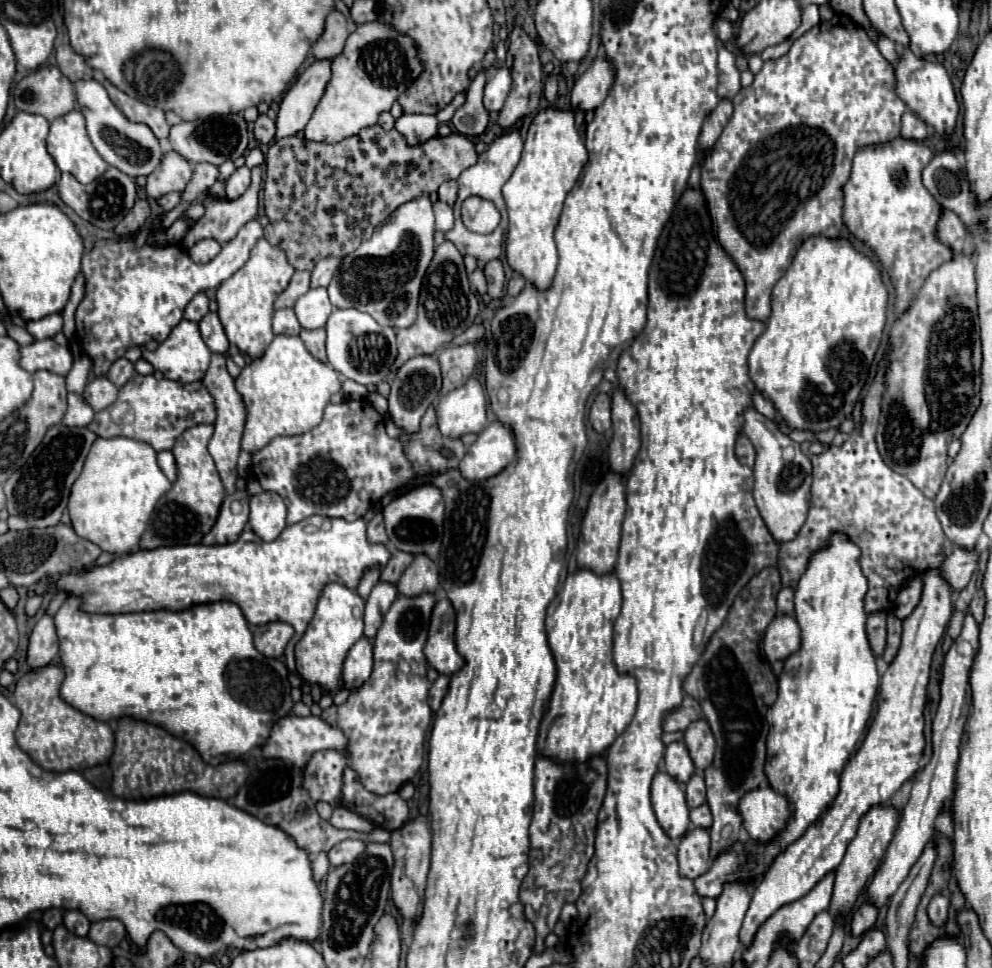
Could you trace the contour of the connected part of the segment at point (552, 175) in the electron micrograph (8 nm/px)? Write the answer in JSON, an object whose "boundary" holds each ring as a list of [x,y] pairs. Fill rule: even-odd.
{"boundary":[[[547,108],[533,118],[525,138],[521,162],[503,186],[503,198],[509,214],[509,230],[505,242],[507,262],[513,272],[523,276],[527,284],[535,286],[537,290],[551,288],[557,268],[553,230],[561,214],[565,196],[575,186],[585,162],[587,150],[575,128],[573,112]]]}

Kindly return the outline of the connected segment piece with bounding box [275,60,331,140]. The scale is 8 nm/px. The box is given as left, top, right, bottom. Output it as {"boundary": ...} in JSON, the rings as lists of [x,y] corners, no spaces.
{"boundary":[[[317,60],[295,80],[295,84],[291,84],[277,112],[275,140],[303,132],[325,92],[325,84],[329,82],[329,78],[331,60]]]}

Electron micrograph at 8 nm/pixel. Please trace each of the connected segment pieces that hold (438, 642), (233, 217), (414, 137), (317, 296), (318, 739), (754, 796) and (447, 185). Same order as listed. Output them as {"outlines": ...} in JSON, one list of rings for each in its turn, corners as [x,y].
{"outlines":[[[[447,598],[439,600],[433,608],[425,656],[429,666],[445,676],[451,676],[463,666],[463,658],[455,650],[455,610]]],[[[255,166],[251,168],[253,172],[253,180],[251,180],[251,186],[245,190],[245,194],[241,194],[239,198],[235,200],[229,200],[229,198],[203,198],[203,206],[205,206],[205,214],[187,230],[187,234],[183,236],[181,240],[181,246],[183,248],[191,248],[195,242],[203,240],[203,238],[213,238],[217,240],[219,244],[225,244],[229,242],[231,238],[237,236],[239,228],[243,224],[247,224],[249,220],[253,220],[257,216],[257,206],[259,206],[259,186],[261,186],[261,168]]],[[[403,114],[397,118],[395,128],[407,138],[409,144],[421,144],[437,136],[437,118],[425,114]]],[[[311,288],[307,294],[303,294],[295,302],[293,310],[295,310],[297,320],[303,330],[317,330],[317,328],[325,326],[333,306],[327,298],[325,288]]],[[[287,716],[287,718],[281,718],[281,720],[273,726],[271,736],[269,736],[269,740],[265,742],[265,746],[263,746],[263,754],[265,754],[267,758],[281,758],[281,760],[285,760],[285,762],[291,762],[293,766],[305,768],[307,762],[311,760],[311,754],[315,754],[315,752],[319,752],[319,750],[327,750],[327,748],[337,750],[337,752],[341,752],[341,754],[347,754],[347,736],[345,736],[339,728],[335,728],[335,726],[327,724],[327,722],[323,722],[323,720],[317,718],[317,716],[307,716],[307,718]]],[[[757,788],[741,798],[739,814],[753,840],[771,842],[771,838],[781,834],[783,826],[787,826],[791,810],[783,794],[775,794],[771,788]]],[[[447,180],[439,186],[439,200],[441,202],[447,202],[449,206],[455,204],[455,198],[457,198],[457,190],[459,190],[459,184],[457,180]]]]}

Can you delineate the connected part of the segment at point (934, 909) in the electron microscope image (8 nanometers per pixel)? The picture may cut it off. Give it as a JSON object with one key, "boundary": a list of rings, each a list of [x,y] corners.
{"boundary":[[[939,892],[931,898],[929,906],[927,906],[927,912],[929,912],[929,918],[933,924],[941,926],[945,924],[947,920],[947,908],[949,908],[949,894],[947,892]]]}

